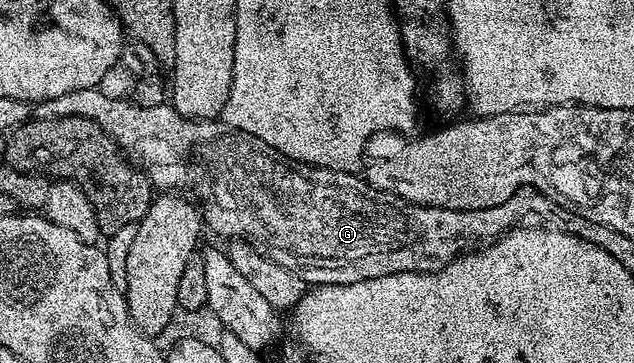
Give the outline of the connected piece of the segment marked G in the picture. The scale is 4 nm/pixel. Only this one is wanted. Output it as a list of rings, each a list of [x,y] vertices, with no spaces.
[[[97,87],[88,89],[76,89],[76,93],[64,93],[64,97],[55,99],[45,99],[43,103],[37,104],[32,111],[35,119],[55,119],[56,117],[84,117],[88,121],[94,121],[112,137],[112,141],[122,150],[122,154],[134,164],[138,170],[145,173],[149,179],[151,188],[157,189],[162,193],[182,193],[187,189],[185,187],[199,187],[202,192],[196,198],[197,206],[200,208],[202,217],[207,228],[210,227],[218,235],[232,235],[234,239],[245,239],[245,242],[253,251],[268,257],[268,261],[276,261],[284,269],[294,272],[303,284],[321,285],[331,283],[332,285],[352,285],[356,281],[368,281],[376,277],[384,277],[392,273],[402,273],[404,271],[439,271],[457,259],[459,255],[477,248],[479,245],[493,243],[495,239],[505,235],[512,227],[519,226],[523,221],[530,221],[533,215],[539,215],[539,220],[546,221],[546,218],[553,213],[554,207],[550,204],[551,196],[546,193],[538,193],[533,199],[530,193],[523,194],[521,197],[510,199],[504,205],[492,205],[488,209],[476,209],[475,211],[457,211],[456,209],[440,209],[439,207],[425,207],[419,203],[410,203],[407,199],[396,197],[392,193],[384,193],[372,185],[366,183],[361,174],[354,171],[337,171],[331,167],[316,167],[312,163],[297,163],[295,159],[290,159],[288,155],[283,154],[272,145],[266,143],[262,135],[258,136],[250,129],[233,127],[228,121],[219,121],[218,119],[186,119],[177,111],[169,102],[161,103],[155,107],[145,107],[136,105],[130,99],[117,99],[116,97],[104,97]]]

